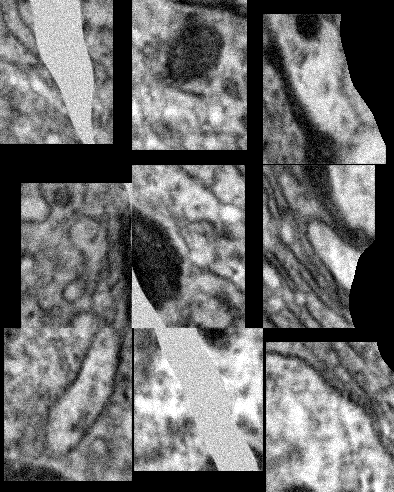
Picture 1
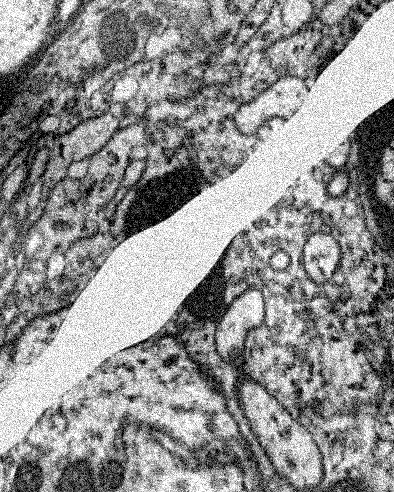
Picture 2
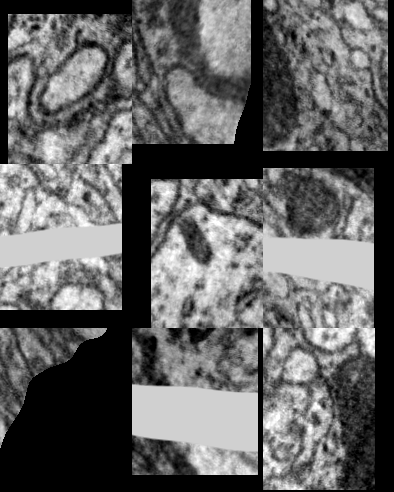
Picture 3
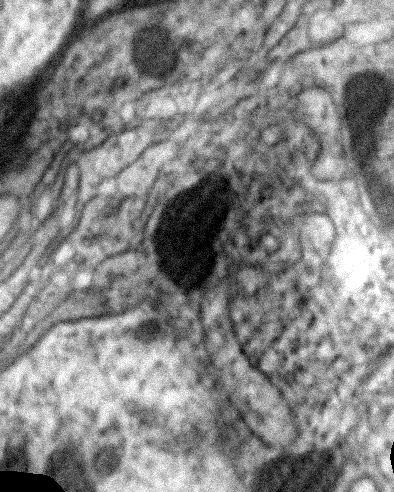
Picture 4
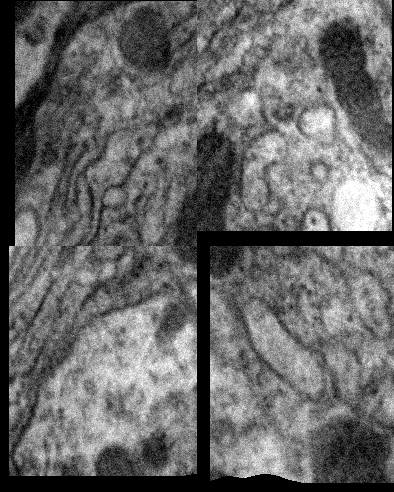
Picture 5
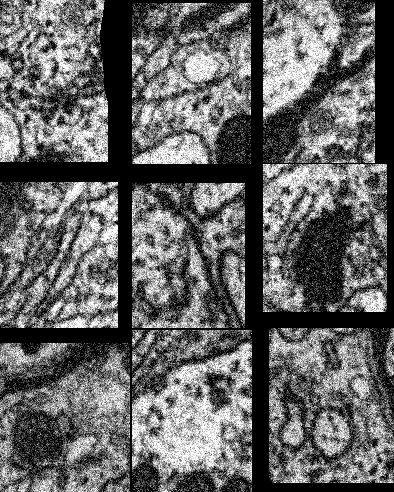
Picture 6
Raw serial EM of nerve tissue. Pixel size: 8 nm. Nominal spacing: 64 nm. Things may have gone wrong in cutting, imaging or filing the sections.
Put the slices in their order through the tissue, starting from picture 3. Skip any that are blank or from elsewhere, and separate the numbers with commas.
3, 5, 1, 4, 2, 6

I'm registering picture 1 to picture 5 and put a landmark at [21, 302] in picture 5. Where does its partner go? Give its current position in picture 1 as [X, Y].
[339, 322]

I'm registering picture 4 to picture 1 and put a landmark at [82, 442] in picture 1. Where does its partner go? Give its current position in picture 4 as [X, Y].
[246, 428]

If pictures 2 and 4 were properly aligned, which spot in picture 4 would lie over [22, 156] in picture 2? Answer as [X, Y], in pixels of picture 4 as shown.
[54, 171]

